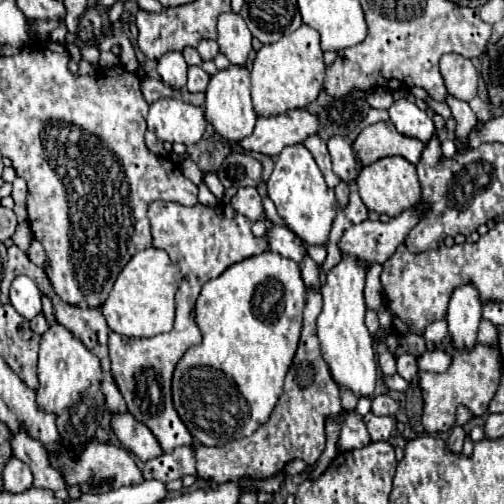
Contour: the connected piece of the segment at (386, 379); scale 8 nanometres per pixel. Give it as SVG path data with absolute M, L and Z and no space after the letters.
M399 374L383 376L383 384L385 384L389 390L399 390L399 392L405 392L405 390L407 390L407 382L405 382Z

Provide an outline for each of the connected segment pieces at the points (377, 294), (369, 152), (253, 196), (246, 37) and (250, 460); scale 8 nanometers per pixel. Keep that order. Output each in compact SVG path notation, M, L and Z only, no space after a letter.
M371 264L369 272L367 272L367 284L365 284L365 304L369 310L379 310L379 306L383 304L383 288L379 282L379 274L381 274L383 266L381 264Z
M377 122L365 126L353 140L353 152L361 166L369 166L385 156L403 156L417 164L423 152L423 144L417 138L403 136L391 122Z
M239 188L231 200L231 206L235 208L237 214L245 216L249 222L257 222L259 218L263 218L259 214L265 214L257 188Z
M227 12L219 16L217 22L217 42L221 52L227 56L231 64L245 66L247 56L251 52L251 32L245 24L245 20L239 14Z
M307 288L307 302L303 308L305 320L303 320L299 348L285 376L285 392L281 394L275 410L271 412L269 422L263 424L259 430L255 430L251 436L227 442L225 446L219 446L219 448L217 446L207 448L207 446L195 444L193 452L195 452L195 460L199 460L197 464L199 478L213 478L221 484L229 480L239 480L245 476L261 480L283 472L285 466L295 458L305 460L309 466L317 462L325 446L325 434L323 434L325 416L339 414L343 410L339 386L333 382L329 374L329 368L321 356L321 348L317 340L315 320L319 312L321 312L321 290Z

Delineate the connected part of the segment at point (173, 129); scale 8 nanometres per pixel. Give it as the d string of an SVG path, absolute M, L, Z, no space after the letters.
M161 98L151 104L147 128L155 132L161 142L197 144L205 132L203 108L185 104L173 98Z

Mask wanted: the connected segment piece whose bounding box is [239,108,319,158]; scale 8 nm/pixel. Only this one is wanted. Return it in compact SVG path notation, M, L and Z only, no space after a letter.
M305 108L289 110L279 116L269 118L257 118L255 130L251 136L241 140L239 144L245 150L277 156L285 146L301 144L305 138L319 132L317 116L307 112Z

